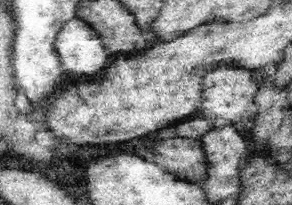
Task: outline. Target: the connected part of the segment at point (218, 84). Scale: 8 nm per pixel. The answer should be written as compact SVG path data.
M219 67L203 77L203 93L201 93L201 111L211 115L217 123L229 123L243 119L245 123L253 123L253 119L259 113L259 107L255 103L257 97L257 81L253 79L253 71L241 71L231 67Z

